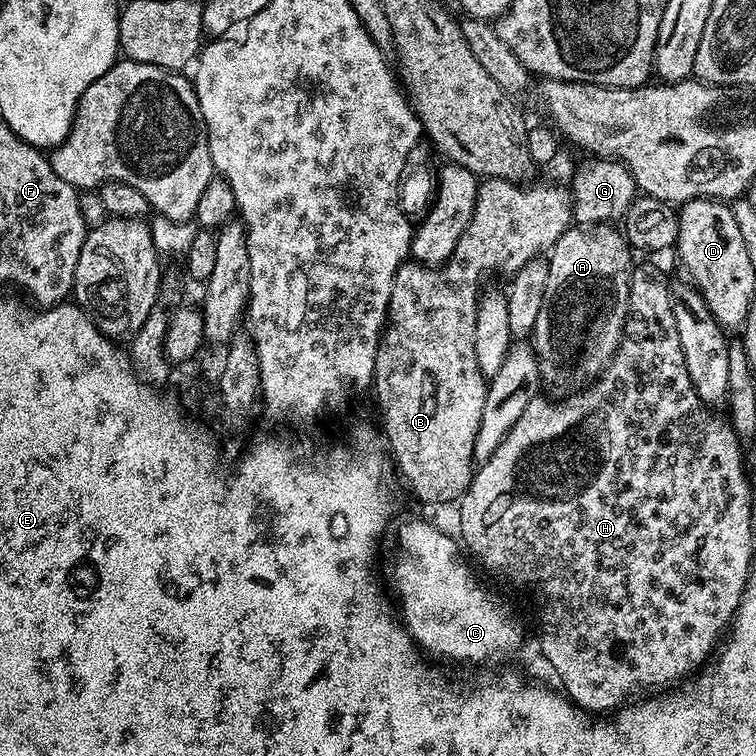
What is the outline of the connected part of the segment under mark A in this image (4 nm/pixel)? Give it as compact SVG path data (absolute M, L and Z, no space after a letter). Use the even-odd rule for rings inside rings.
M607 224L570 226L547 253L546 294L530 343L536 350L540 379L543 387L548 387L549 397L563 398L587 389L608 369L624 337L632 256L623 231Z

